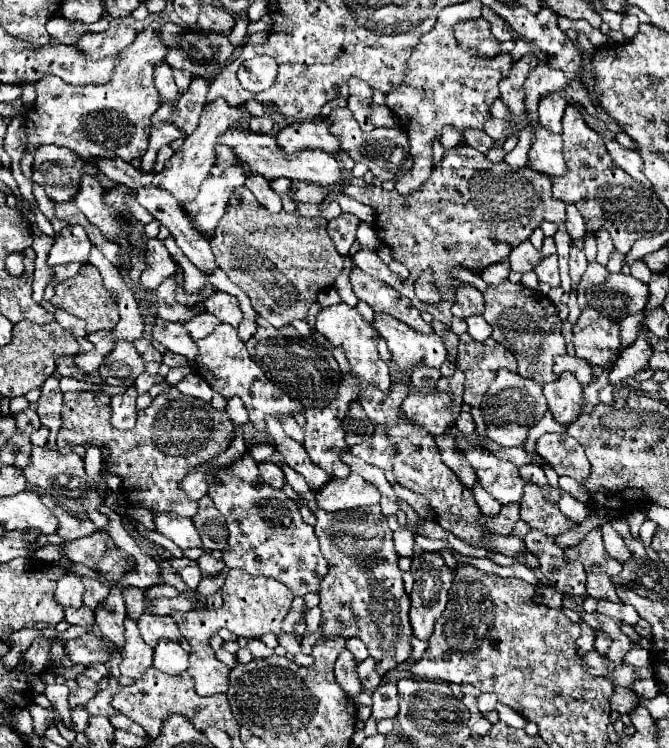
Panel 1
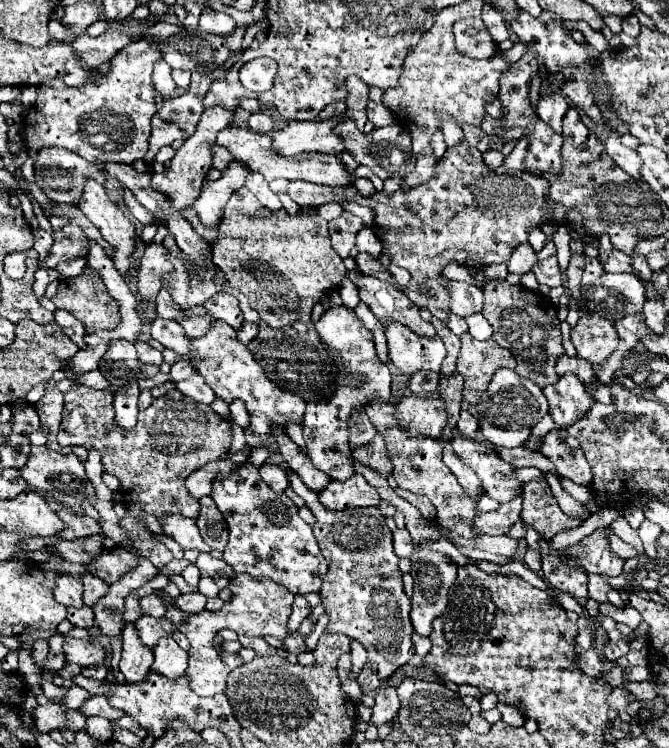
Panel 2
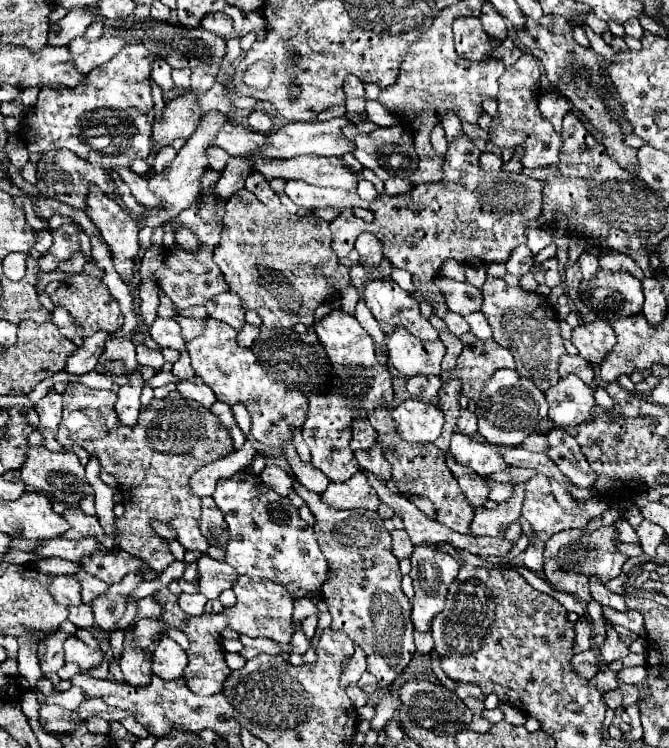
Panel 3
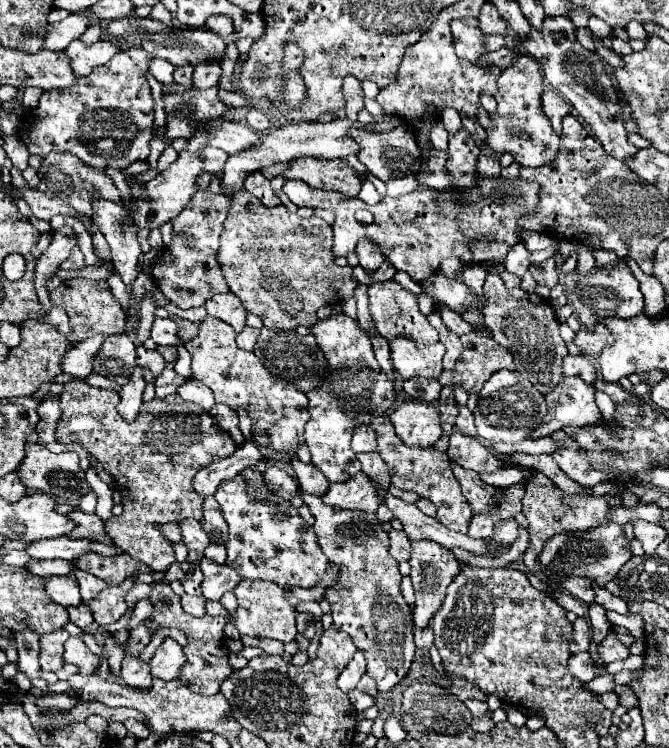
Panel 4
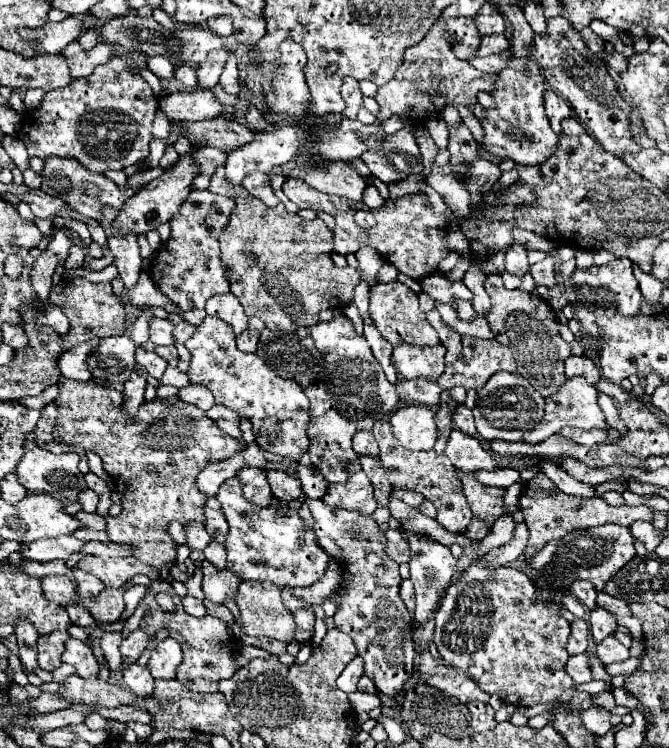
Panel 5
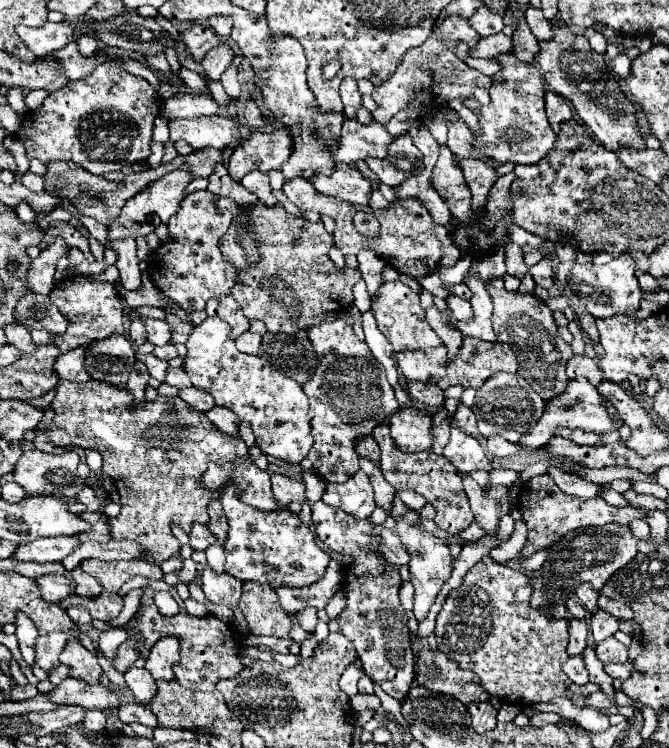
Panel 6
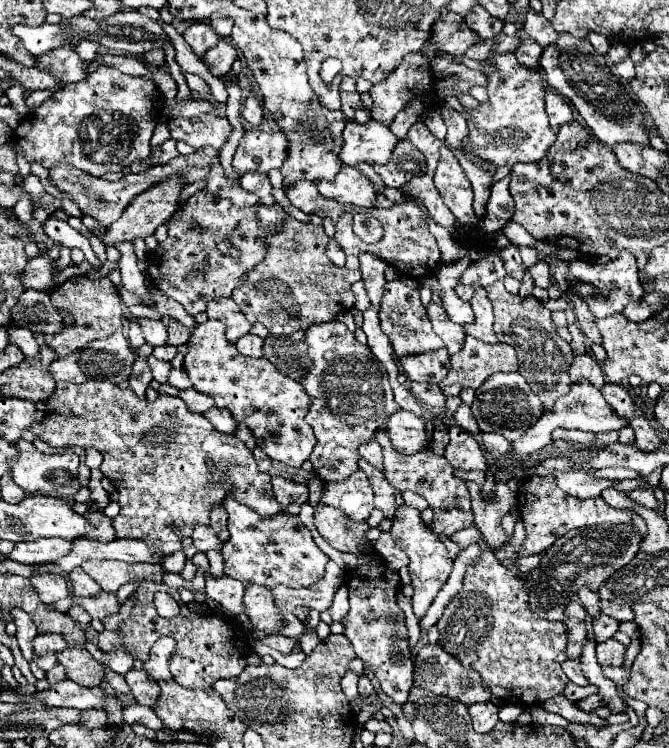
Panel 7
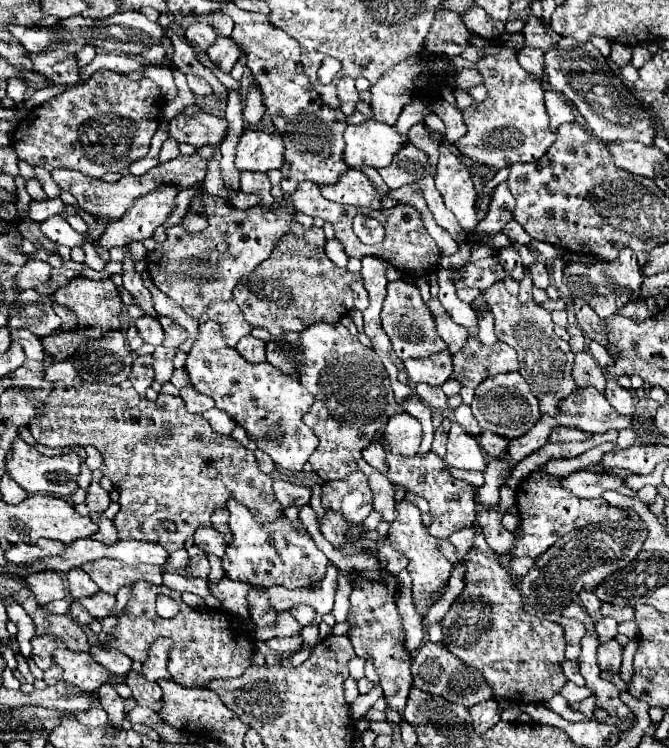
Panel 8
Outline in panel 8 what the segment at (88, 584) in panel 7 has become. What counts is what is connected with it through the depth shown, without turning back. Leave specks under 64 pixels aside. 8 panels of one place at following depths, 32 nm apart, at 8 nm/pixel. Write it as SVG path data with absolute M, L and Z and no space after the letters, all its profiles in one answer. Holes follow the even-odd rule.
M82 568L70 570L66 574L66 584L68 584L68 592L72 598L84 598L98 590L98 586L92 584L90 576L86 576L86 572L82 572Z

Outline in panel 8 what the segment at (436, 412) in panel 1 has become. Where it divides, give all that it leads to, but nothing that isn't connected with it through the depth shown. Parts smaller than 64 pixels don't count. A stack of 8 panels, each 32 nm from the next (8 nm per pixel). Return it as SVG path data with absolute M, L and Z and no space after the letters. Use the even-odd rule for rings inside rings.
M402 412L388 420L380 436L388 442L392 454L414 456L422 442L422 426L414 416Z

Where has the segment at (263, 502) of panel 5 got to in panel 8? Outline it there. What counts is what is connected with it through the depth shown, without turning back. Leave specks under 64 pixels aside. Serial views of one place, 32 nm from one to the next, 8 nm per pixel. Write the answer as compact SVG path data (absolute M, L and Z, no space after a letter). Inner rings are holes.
M54 384L50 396L42 402L40 416L30 424L32 436L48 446L48 448L64 448L64 446L94 446L104 462L102 474L110 478L114 488L120 494L120 512L114 520L118 528L118 536L136 538L144 542L162 544L168 552L184 548L184 542L196 532L200 526L212 526L210 516L216 508L226 508L228 500L234 498L242 506L246 506L258 524L276 522L284 516L284 510L274 498L272 478L260 472L254 452L246 450L232 436L216 434L210 424L202 418L202 414L191 414L186 410L180 396L172 396L163 392L158 394L156 402L140 398L132 388L106 386L106 384L80 384L80 386L64 386ZM162 518L176 522L176 532L168 532L162 528Z

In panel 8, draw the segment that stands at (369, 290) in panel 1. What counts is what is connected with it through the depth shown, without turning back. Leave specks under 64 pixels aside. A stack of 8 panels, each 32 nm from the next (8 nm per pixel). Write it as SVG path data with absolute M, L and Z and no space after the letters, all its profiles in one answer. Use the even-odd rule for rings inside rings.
M396 280L396 282L388 284L388 296L384 300L384 308L382 308L380 316L382 316L382 328L388 334L392 348L396 352L396 358L400 362L434 356L434 354L440 354L446 350L444 340L436 332L434 316L432 316L428 304L422 300L420 290L414 284L408 284L404 280Z

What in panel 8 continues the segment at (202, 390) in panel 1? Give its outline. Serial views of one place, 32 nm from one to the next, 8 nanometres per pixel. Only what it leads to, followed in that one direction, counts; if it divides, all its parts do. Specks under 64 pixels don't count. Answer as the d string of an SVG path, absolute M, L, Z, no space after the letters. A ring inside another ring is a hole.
M192 386L182 388L182 390L180 390L180 396L182 396L182 400L186 402L188 412L192 412L192 414L202 414L202 412L214 408L214 400L212 400L210 396L204 396L204 394L196 392Z

